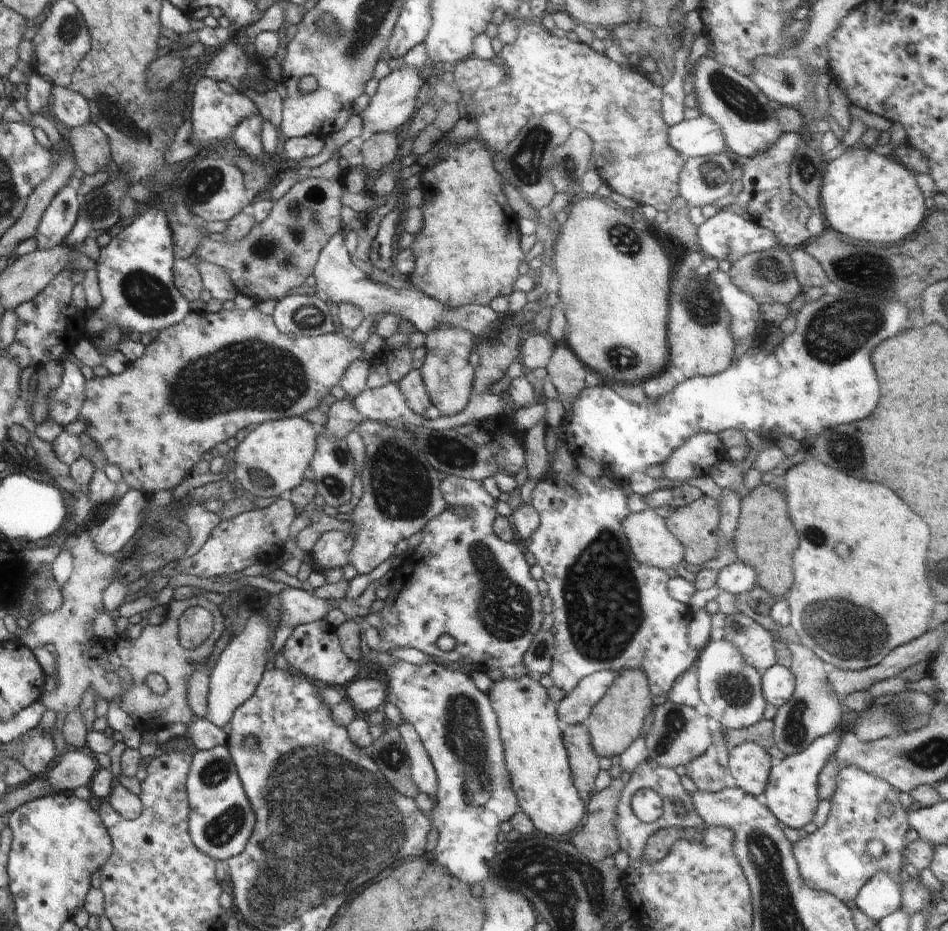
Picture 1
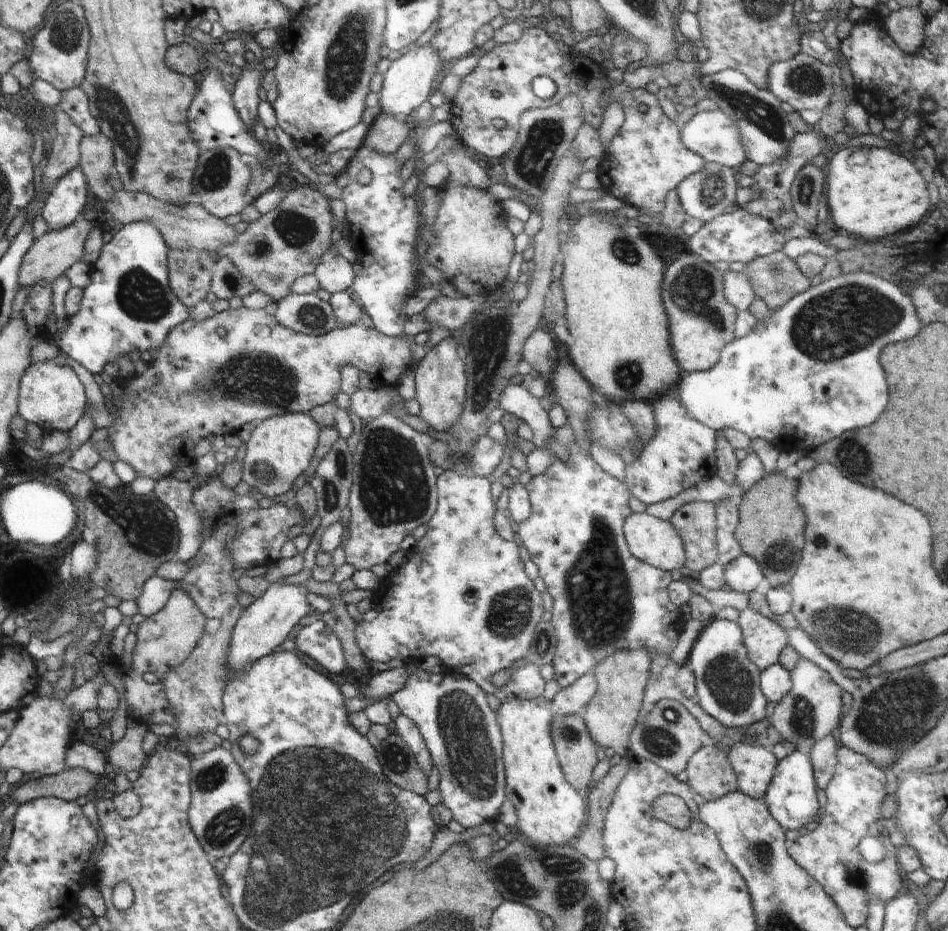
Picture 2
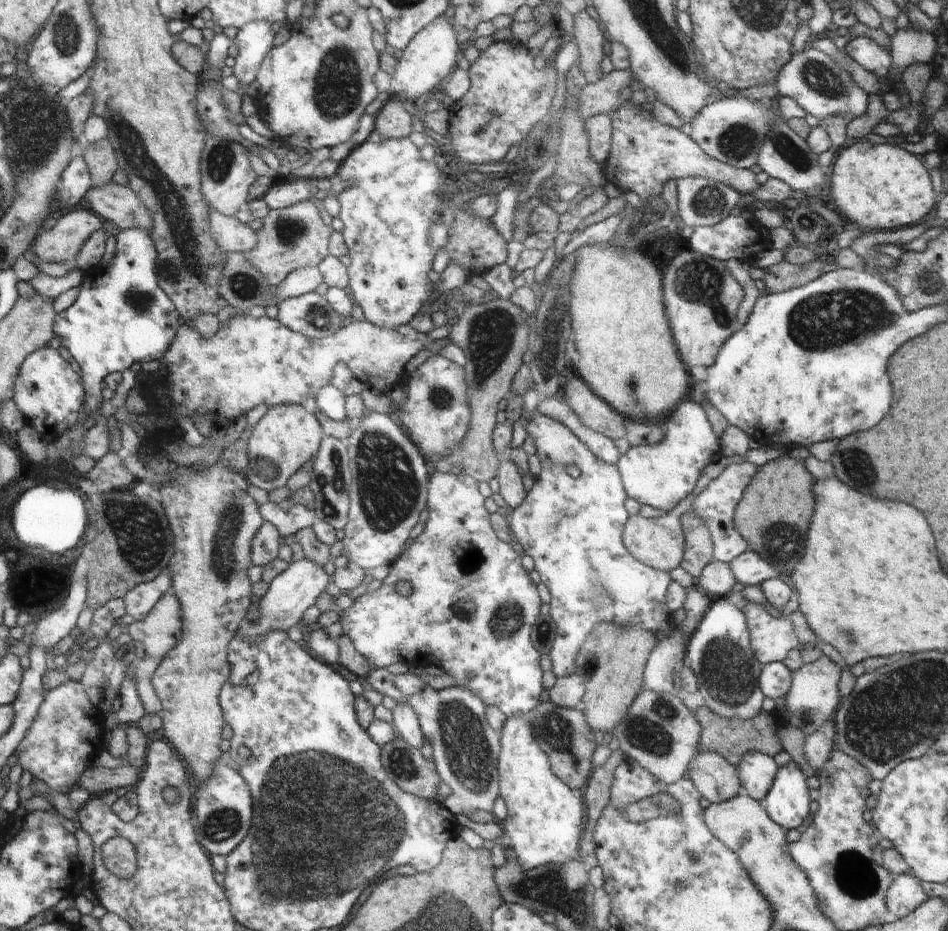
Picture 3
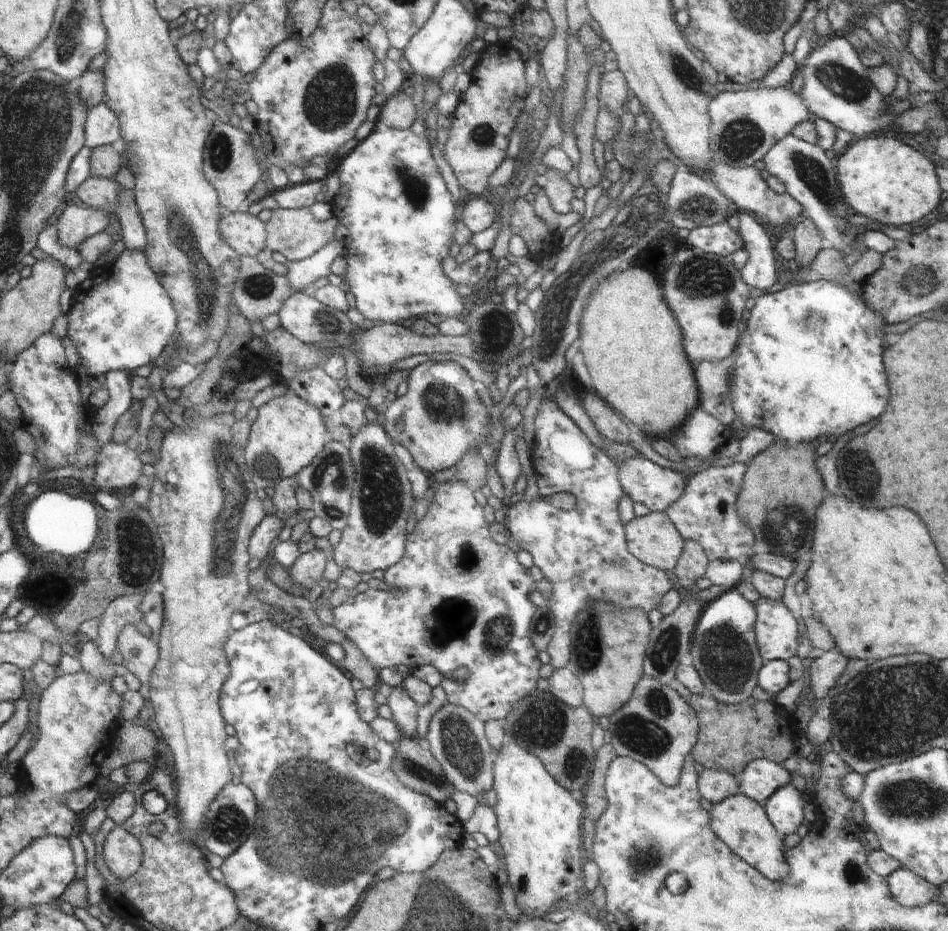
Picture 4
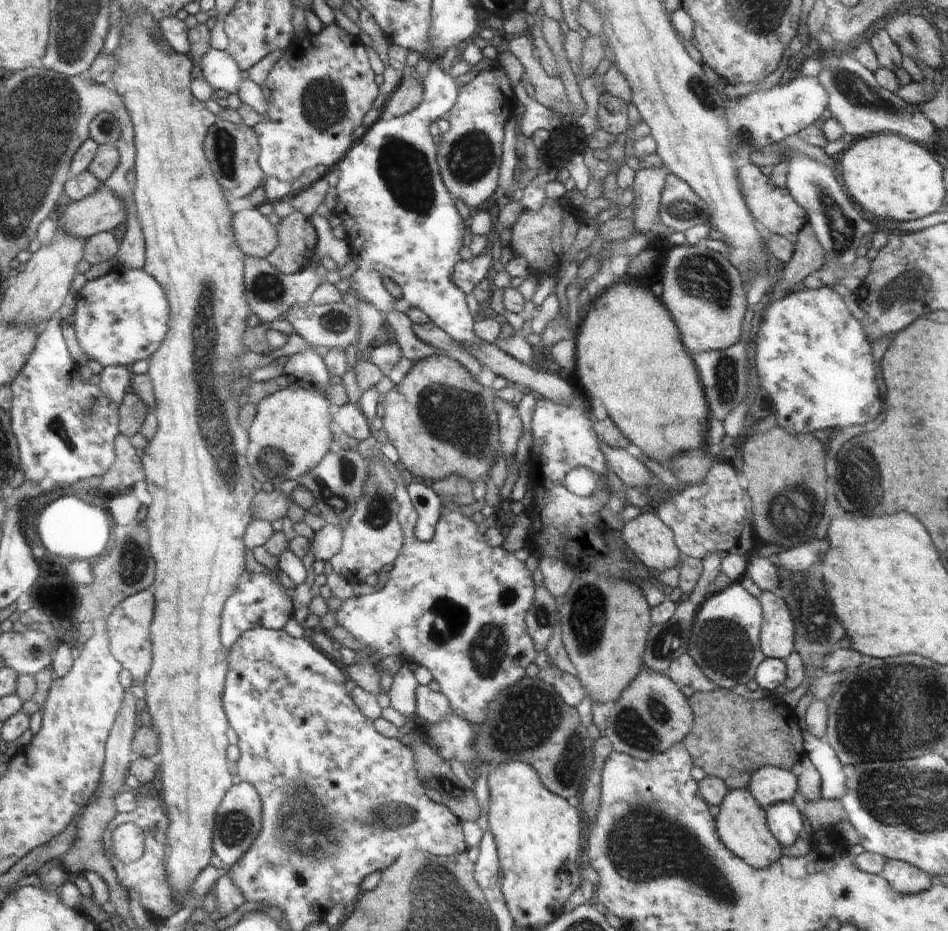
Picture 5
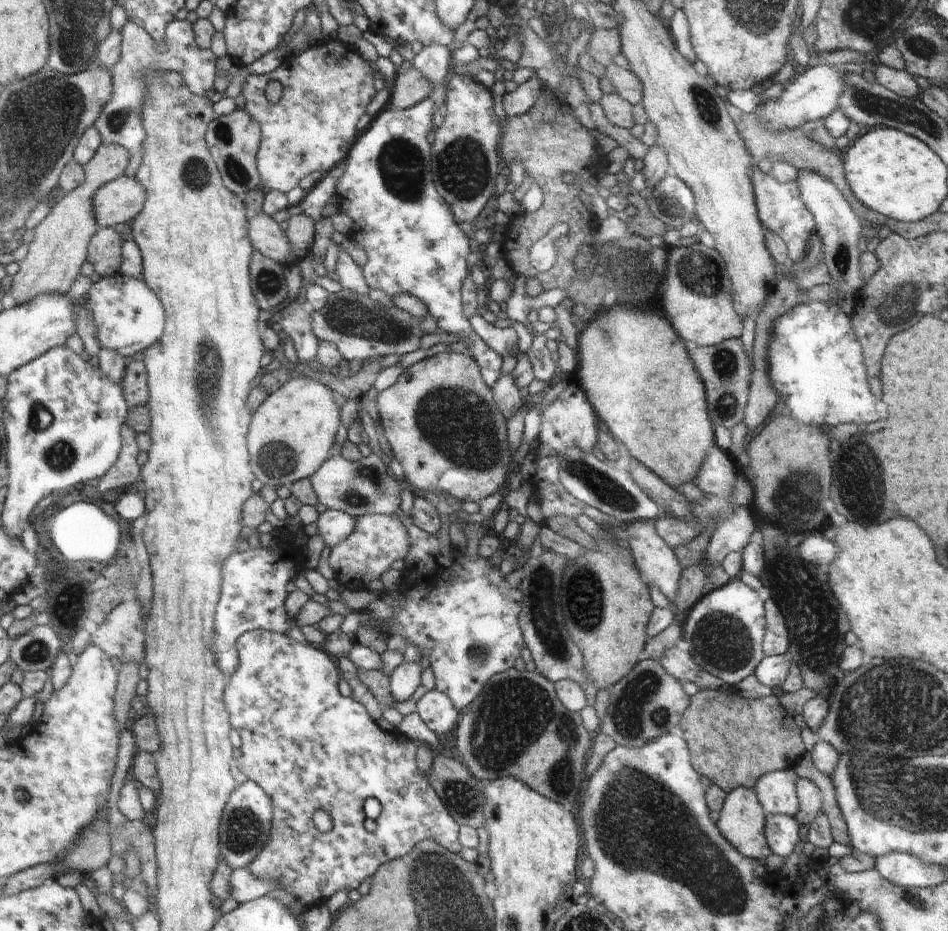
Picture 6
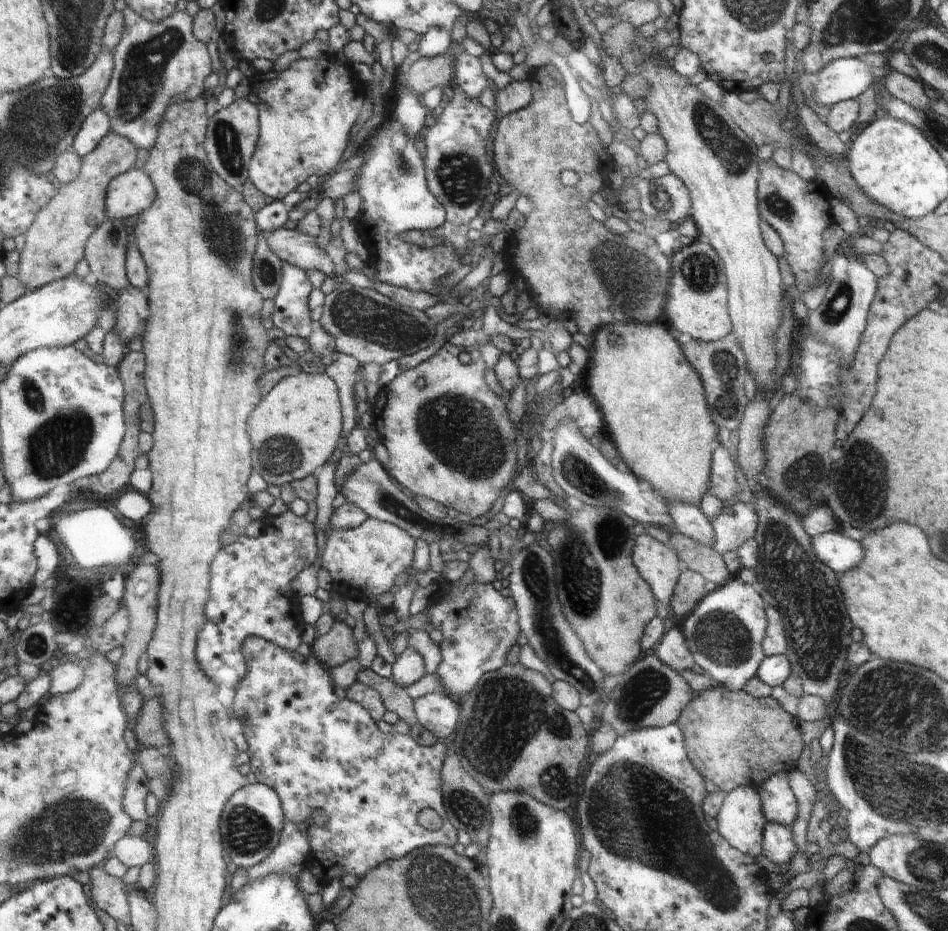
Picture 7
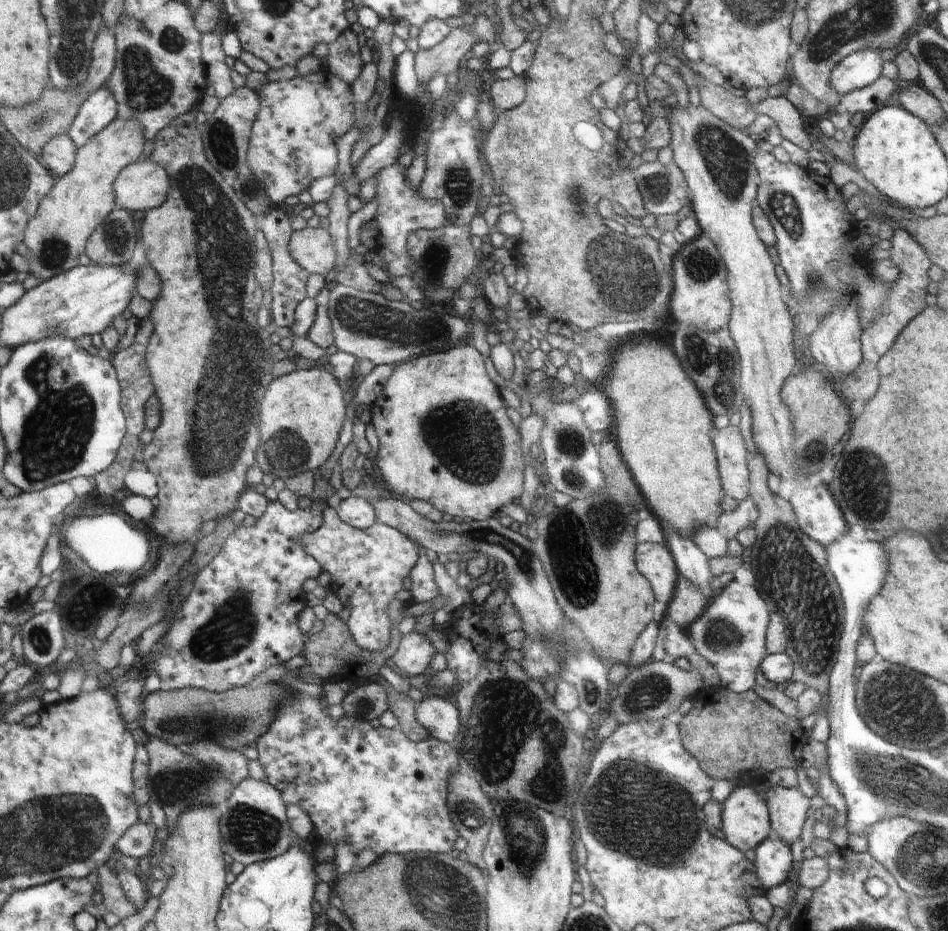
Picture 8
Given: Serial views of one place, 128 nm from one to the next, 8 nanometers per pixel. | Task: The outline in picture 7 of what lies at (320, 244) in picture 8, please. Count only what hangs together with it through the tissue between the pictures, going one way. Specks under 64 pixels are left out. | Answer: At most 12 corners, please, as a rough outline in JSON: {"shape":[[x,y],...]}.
{"shape":[[284,227],[262,230],[272,254],[304,271],[333,277],[316,238]]}

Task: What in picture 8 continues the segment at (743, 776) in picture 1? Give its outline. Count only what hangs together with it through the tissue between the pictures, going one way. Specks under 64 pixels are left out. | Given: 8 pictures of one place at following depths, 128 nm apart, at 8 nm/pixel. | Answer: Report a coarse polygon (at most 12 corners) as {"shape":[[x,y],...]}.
{"shape":[[799,787],[763,793],[772,835],[792,845],[802,837],[810,800]]}

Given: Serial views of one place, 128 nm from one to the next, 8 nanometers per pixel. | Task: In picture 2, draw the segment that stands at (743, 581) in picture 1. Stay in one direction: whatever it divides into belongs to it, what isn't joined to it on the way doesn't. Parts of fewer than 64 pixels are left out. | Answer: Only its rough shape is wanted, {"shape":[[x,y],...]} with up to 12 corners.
{"shape":[[742,553],[724,565],[724,580],[748,594],[764,578],[754,557]]}

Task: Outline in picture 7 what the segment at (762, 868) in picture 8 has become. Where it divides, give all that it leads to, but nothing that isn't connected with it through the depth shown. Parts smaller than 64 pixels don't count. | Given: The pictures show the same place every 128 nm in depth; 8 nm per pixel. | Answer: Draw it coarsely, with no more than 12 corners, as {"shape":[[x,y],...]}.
{"shape":[[768,822],[762,854],[776,866],[794,864],[792,828]]}

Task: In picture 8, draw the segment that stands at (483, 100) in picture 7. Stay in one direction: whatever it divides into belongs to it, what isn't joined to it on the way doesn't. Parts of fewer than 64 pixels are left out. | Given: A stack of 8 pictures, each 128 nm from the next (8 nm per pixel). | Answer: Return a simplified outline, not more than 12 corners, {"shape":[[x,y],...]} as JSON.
{"shape":[[522,76],[495,79],[486,97],[498,112],[526,99]]}

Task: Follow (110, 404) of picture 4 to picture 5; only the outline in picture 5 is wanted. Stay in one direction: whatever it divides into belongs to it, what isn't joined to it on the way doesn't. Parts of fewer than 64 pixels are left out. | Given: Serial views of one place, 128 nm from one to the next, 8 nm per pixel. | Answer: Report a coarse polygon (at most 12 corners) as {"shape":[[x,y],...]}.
{"shape":[[109,366],[101,372],[101,387],[122,408],[132,392],[131,367]]}

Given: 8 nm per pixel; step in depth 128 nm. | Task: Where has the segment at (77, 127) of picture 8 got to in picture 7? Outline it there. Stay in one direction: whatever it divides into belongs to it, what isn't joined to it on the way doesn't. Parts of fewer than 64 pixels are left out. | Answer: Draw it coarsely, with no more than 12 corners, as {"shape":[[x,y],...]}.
{"shape":[[98,108],[74,143],[82,158],[90,156],[112,131],[108,110]]}

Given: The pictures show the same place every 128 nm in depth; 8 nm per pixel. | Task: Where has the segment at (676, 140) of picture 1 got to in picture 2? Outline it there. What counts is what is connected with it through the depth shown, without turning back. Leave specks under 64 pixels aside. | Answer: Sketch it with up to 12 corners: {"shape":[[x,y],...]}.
{"shape":[[720,109],[692,116],[682,144],[738,171],[747,160],[738,121]]}

